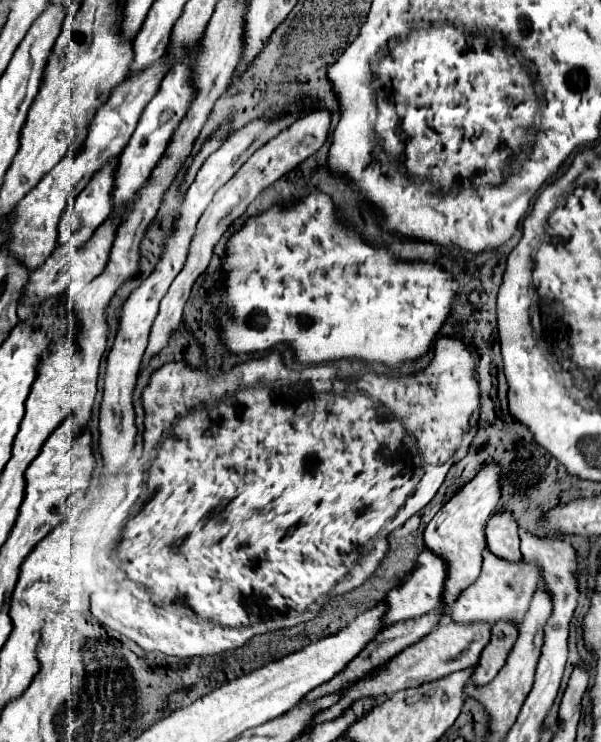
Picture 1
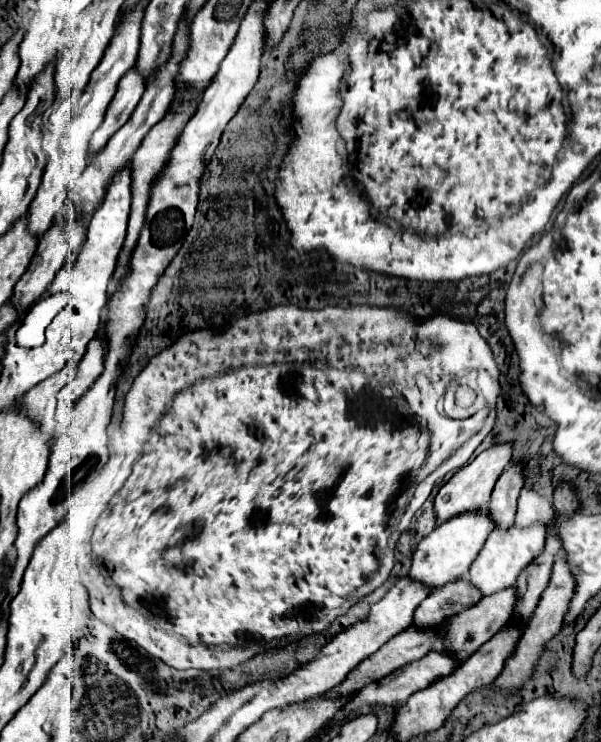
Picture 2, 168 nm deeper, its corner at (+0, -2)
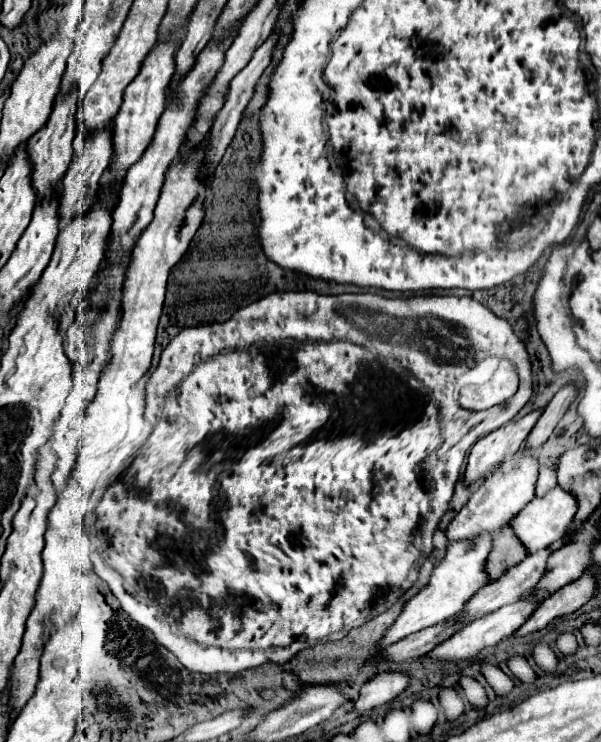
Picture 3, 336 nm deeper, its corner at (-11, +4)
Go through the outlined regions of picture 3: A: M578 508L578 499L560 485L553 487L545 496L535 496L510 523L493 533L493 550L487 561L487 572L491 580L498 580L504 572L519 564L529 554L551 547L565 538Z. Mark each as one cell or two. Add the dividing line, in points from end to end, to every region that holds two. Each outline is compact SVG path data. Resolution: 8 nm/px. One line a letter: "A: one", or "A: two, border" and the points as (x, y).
A: two, border (510, 522), (516, 537), (530, 553)

